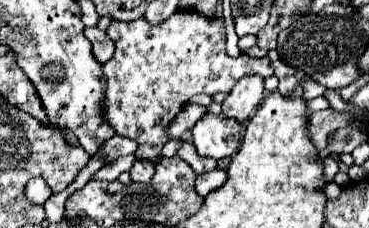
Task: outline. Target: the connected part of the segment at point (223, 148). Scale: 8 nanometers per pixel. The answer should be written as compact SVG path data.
M207 112L191 130L193 142L199 156L215 158L217 162L225 162L237 154L241 144L241 130L239 122L227 118L225 114L211 114Z

